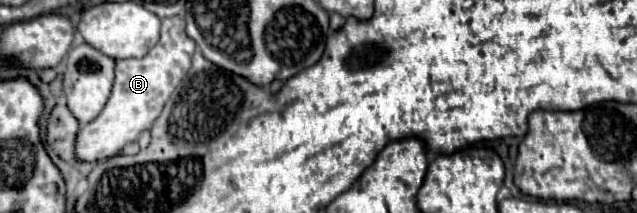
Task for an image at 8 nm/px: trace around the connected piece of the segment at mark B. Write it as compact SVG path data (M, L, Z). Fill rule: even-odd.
M181 17L163 19L161 39L145 57L117 61L115 83L107 105L103 107L97 119L87 125L81 125L79 135L75 135L75 159L107 161L109 157L119 155L129 141L135 141L141 131L151 129L165 101L187 75L193 53L195 41L185 33L185 21Z

